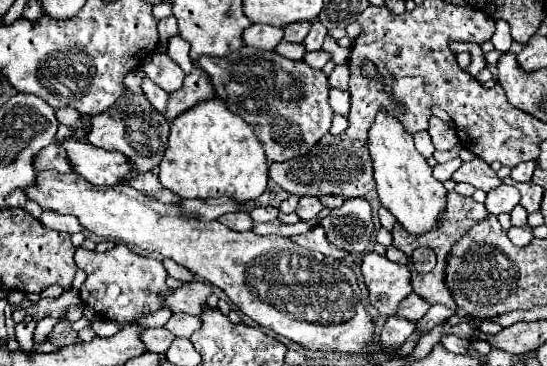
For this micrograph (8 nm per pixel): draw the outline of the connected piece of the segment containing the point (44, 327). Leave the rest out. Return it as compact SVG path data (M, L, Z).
M45 317L37 323L37 329L35 329L35 343L43 343L45 341L45 335L51 333L51 327L57 325L57 319L53 317Z

